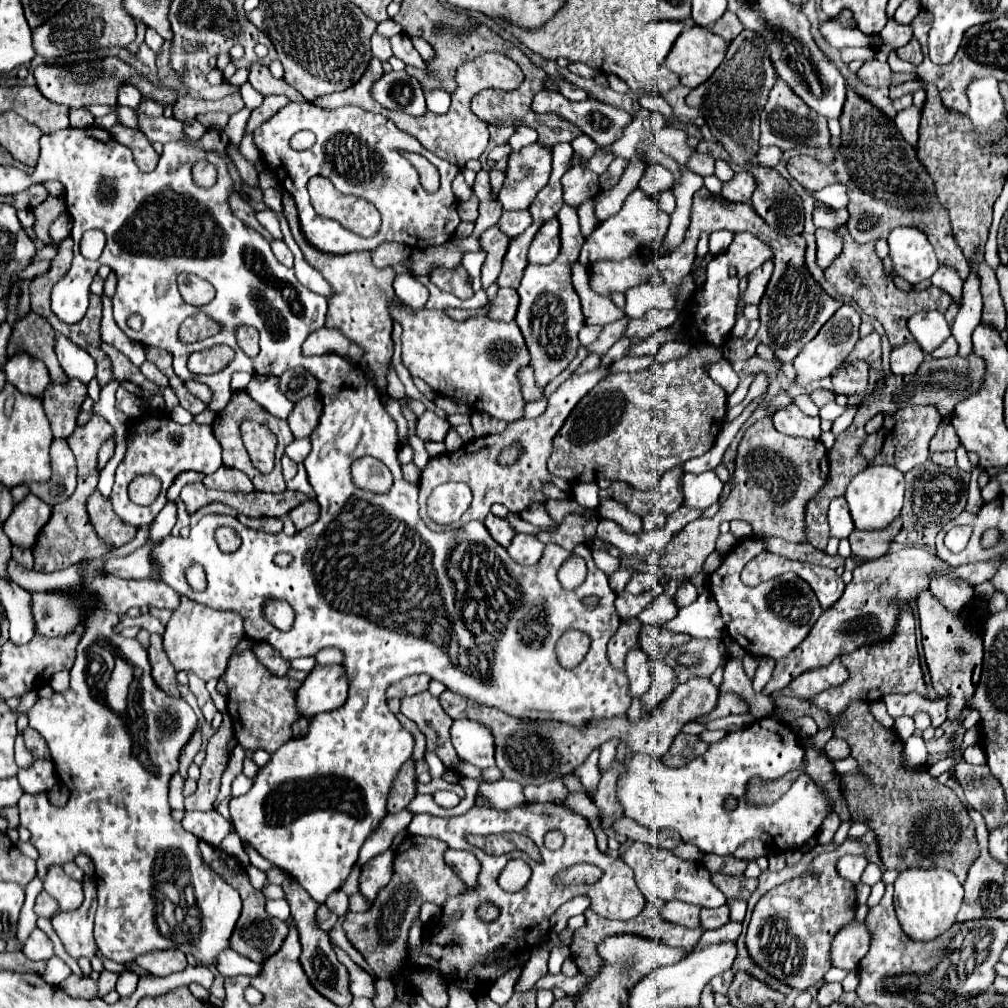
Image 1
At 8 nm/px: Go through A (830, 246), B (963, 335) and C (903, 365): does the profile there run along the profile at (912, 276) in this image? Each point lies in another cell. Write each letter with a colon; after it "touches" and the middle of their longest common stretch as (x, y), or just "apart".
A: apart
B: apart
C: apart

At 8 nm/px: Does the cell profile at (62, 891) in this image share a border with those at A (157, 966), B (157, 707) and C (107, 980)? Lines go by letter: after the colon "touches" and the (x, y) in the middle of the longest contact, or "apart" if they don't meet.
A: apart
B: touches (49, 869)
C: apart

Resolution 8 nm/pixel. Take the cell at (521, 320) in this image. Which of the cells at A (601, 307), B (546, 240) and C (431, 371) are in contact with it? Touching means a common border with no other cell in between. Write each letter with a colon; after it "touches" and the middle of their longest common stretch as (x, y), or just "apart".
A: touches (577, 292)
B: touches (559, 246)
C: touches (523, 340)

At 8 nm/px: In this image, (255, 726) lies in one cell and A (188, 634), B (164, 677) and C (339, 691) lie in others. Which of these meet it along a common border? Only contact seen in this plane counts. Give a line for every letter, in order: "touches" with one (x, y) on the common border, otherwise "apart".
A: touches (227, 665)
B: apart
C: touches (295, 699)

